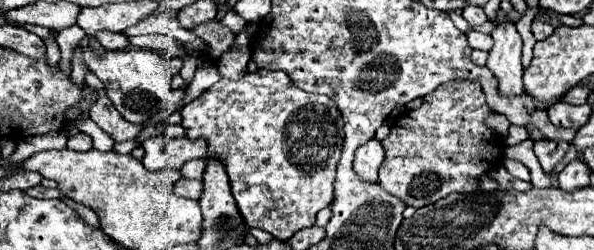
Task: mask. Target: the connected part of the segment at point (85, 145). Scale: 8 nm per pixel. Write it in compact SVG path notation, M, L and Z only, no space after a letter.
M79 132L77 136L69 136L69 140L67 140L67 148L71 148L71 150L91 150L93 148L93 140L87 136L87 134L83 134L83 132Z

